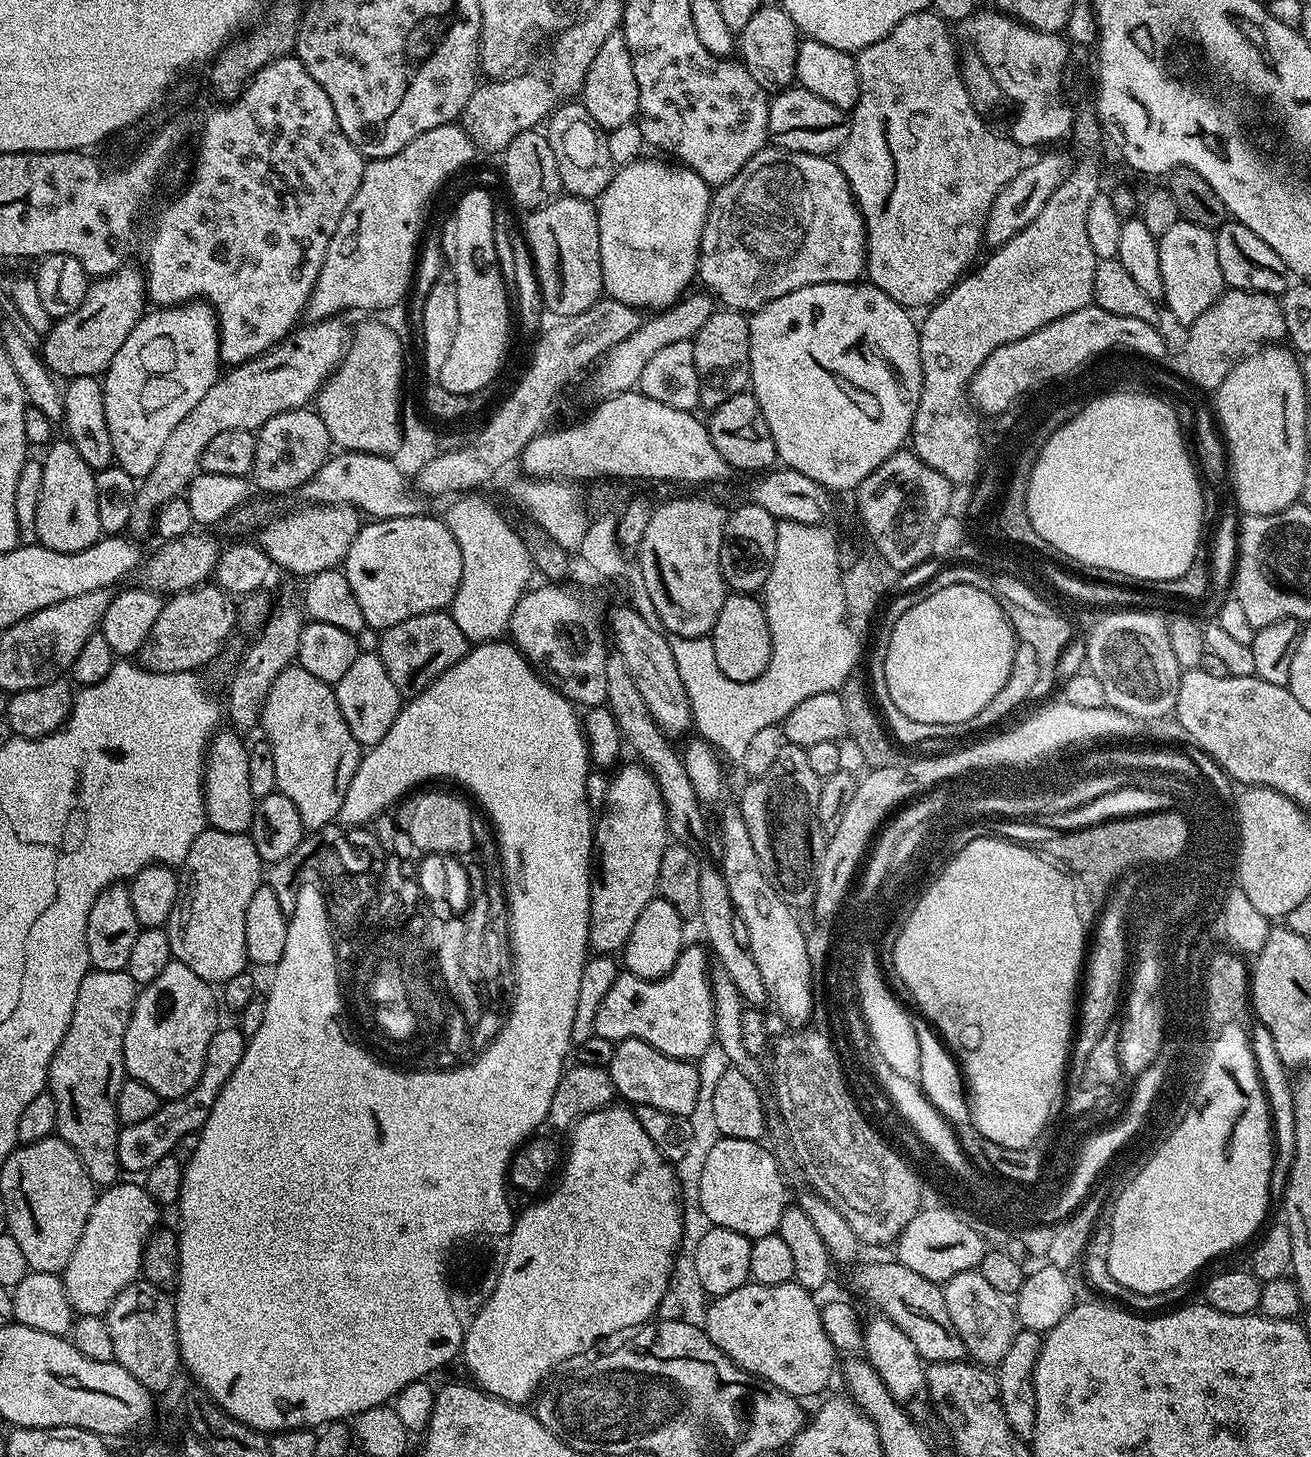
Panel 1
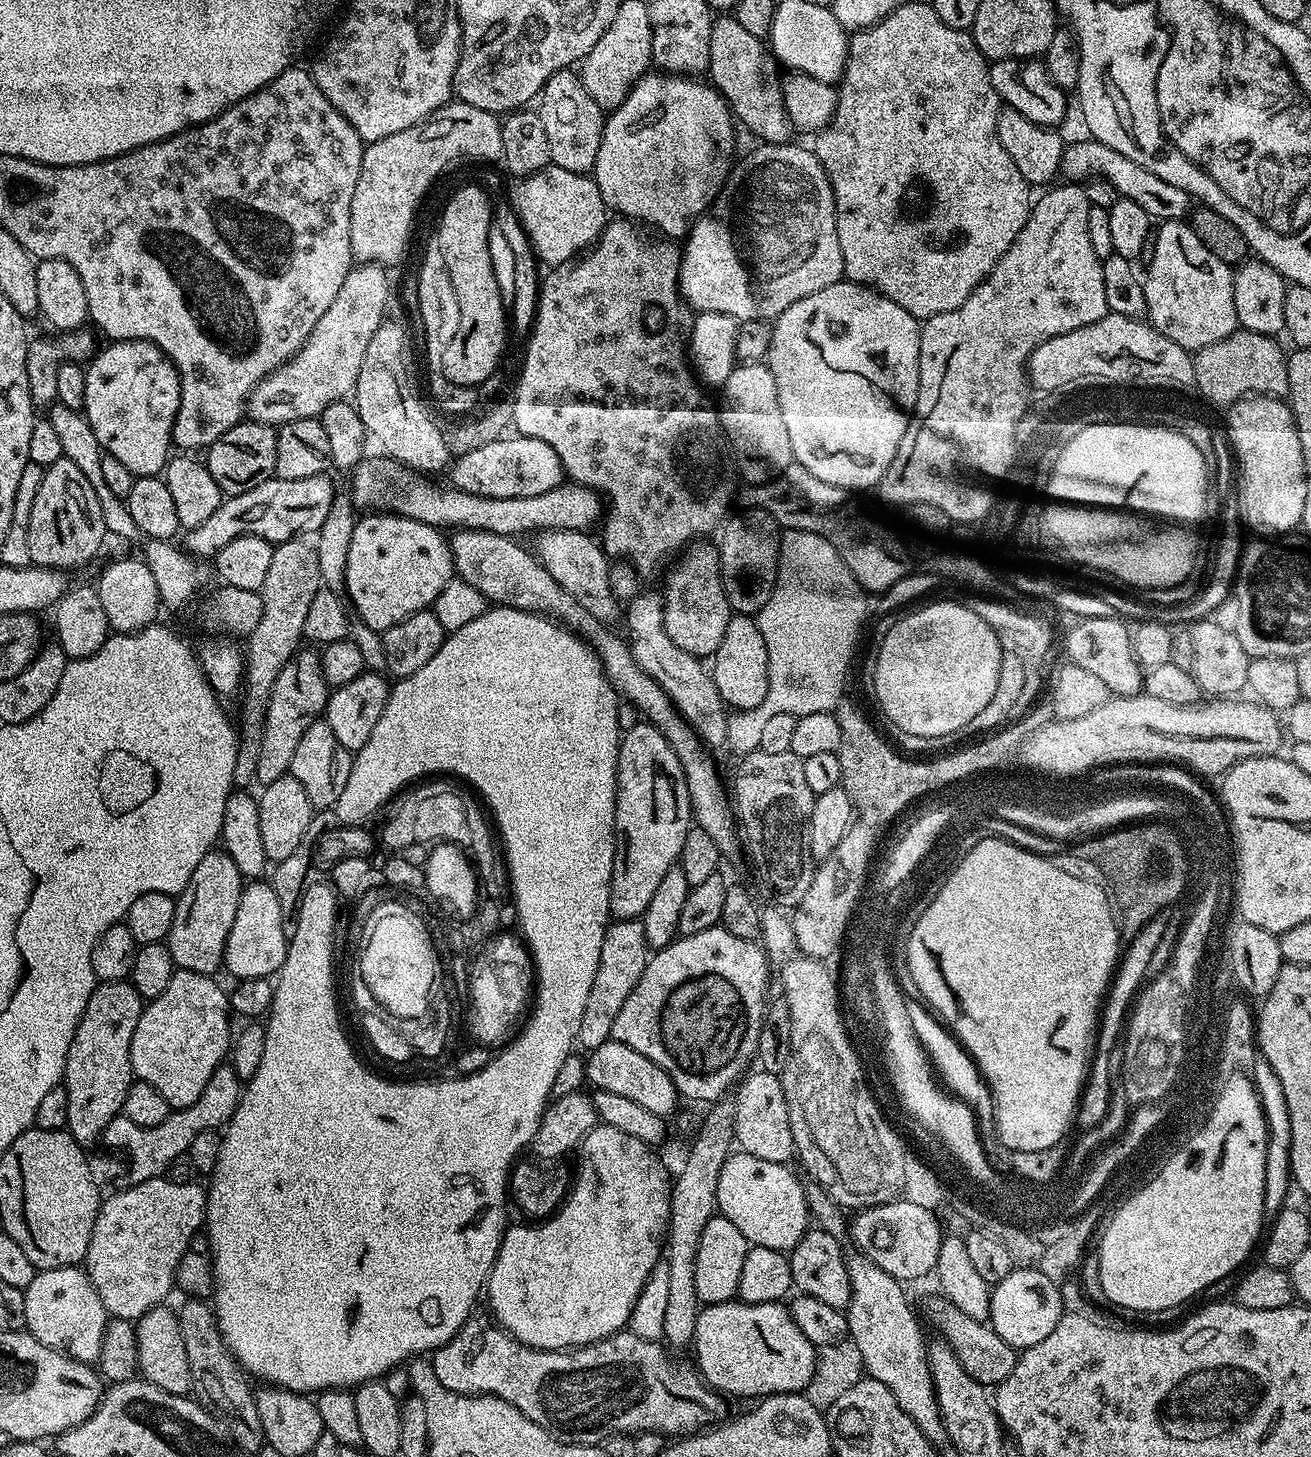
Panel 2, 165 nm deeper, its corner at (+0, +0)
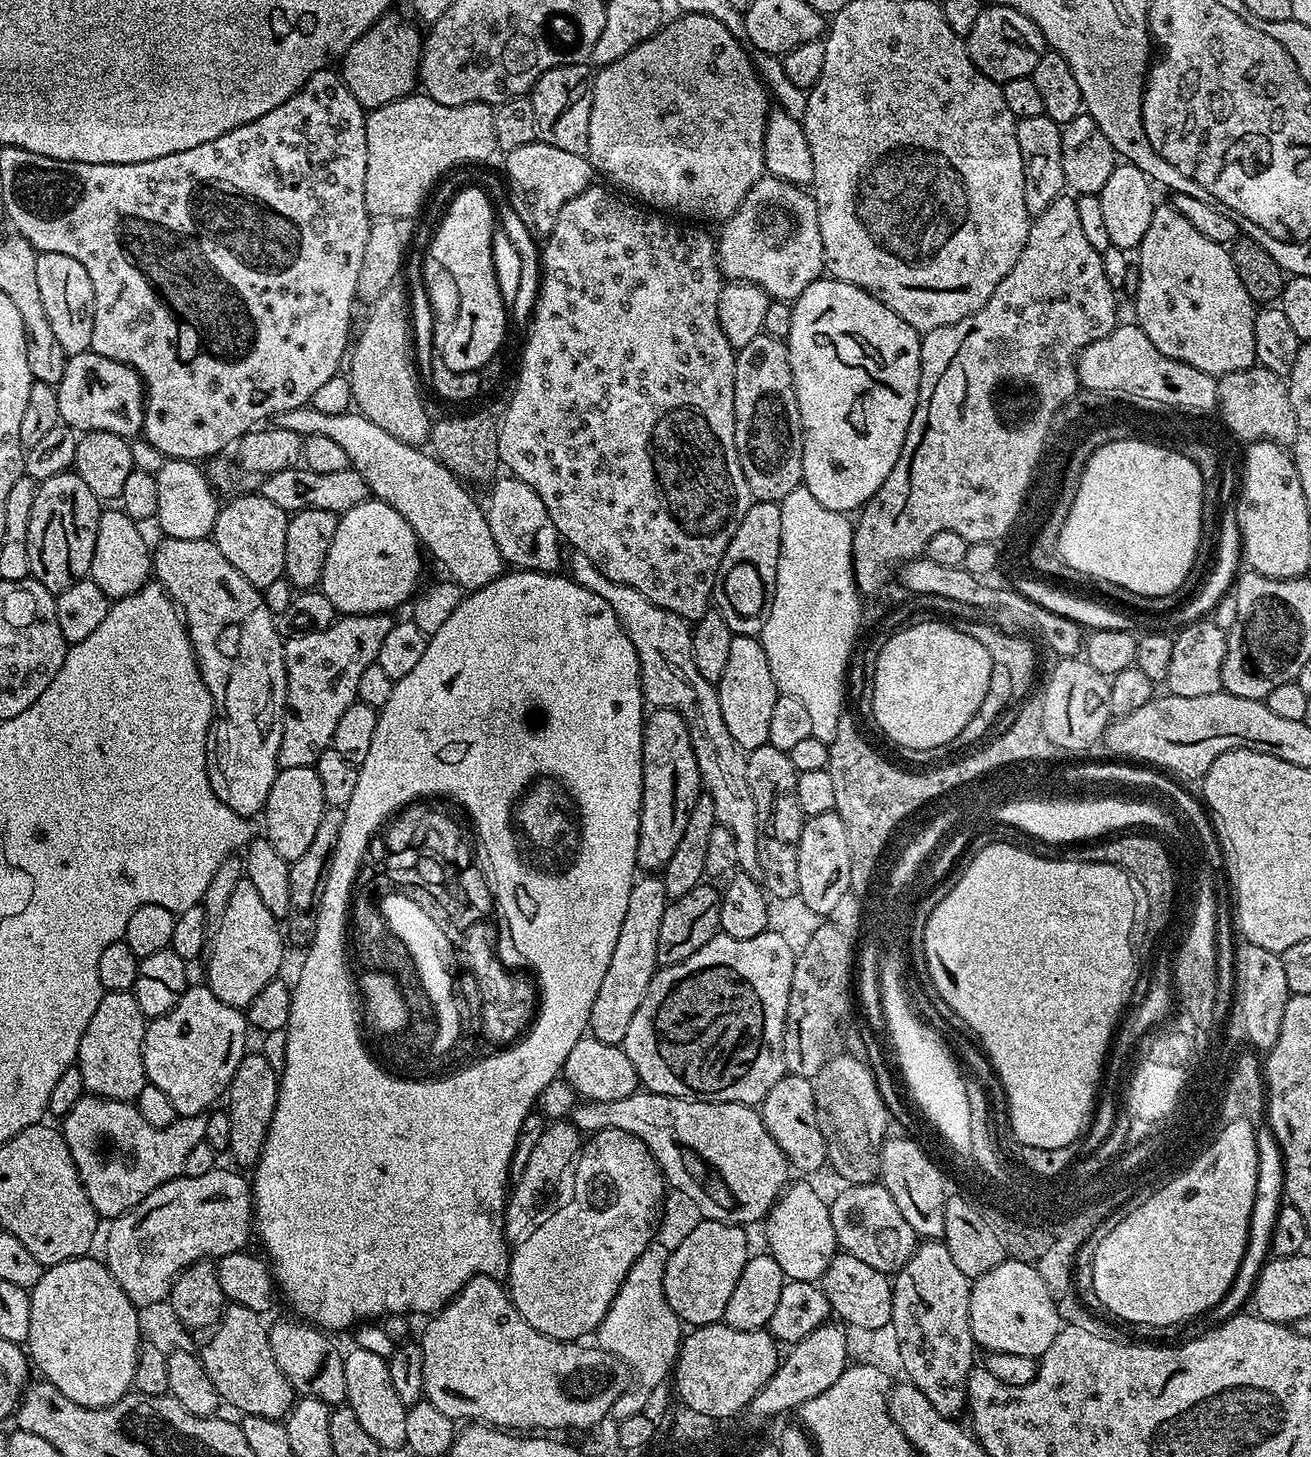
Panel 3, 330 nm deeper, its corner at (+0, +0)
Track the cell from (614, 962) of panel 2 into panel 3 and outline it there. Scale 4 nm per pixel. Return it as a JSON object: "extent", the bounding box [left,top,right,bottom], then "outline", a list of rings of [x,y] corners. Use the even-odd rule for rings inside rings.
{"extent":[588,874,668,1045],"outline":[[[656,874],[641,875],[630,890],[626,918],[622,918],[622,930],[618,930],[618,942],[614,942],[614,954],[610,954],[610,966],[606,966],[594,1006],[590,1006],[588,1032],[598,1042],[623,1045],[626,1029],[638,1006],[642,1006],[642,998],[646,998],[646,990],[650,990],[650,982],[658,970],[658,930],[668,902],[663,879]]]}

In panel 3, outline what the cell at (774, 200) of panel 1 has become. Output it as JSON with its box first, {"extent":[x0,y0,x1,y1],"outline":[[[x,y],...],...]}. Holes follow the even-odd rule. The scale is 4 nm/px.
{"extent":[716,175,824,302],"outline":[[[763,175],[759,180],[754,182],[754,186],[750,186],[750,190],[746,194],[746,198],[738,206],[738,210],[734,210],[732,217],[723,221],[724,228],[718,232],[716,240],[716,263],[720,265],[721,277],[727,278],[732,282],[743,282],[746,284],[757,284],[769,298],[773,301],[794,302],[802,294],[802,290],[806,290],[806,286],[810,286],[816,280],[821,279],[824,272],[824,255],[822,254],[822,232],[818,230],[818,210],[816,209],[816,199],[812,196],[811,191],[805,190],[799,184],[791,184],[777,176]]]}

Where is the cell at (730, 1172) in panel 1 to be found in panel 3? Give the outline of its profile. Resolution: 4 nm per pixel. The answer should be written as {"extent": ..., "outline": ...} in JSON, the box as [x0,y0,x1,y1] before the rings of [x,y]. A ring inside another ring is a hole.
{"extent":[762,1183,838,1281],"outline":[[[793,1183],[777,1200],[775,1206],[770,1209],[767,1216],[762,1221],[764,1236],[768,1239],[767,1251],[782,1266],[785,1277],[788,1280],[809,1280],[819,1281],[824,1275],[826,1266],[830,1266],[832,1259],[836,1257],[838,1245],[834,1234],[834,1222],[830,1218],[830,1204],[827,1199],[816,1193],[816,1188],[812,1184]]]}

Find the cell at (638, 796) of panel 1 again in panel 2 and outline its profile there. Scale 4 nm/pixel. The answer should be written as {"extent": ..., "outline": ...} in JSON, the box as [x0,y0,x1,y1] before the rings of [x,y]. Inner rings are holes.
{"extent":[610,722,694,920],"outline":[[[641,722],[627,729],[620,738],[616,771],[616,853],[610,882],[610,913],[618,920],[643,917],[650,898],[666,870],[680,859],[682,842],[693,827],[694,817],[686,774],[678,754],[652,724]]]}

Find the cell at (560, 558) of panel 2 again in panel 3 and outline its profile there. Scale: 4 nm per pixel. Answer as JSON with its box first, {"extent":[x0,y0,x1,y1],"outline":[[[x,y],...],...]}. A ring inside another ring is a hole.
{"extent":[486,474,562,573],"outline":[[[504,474],[497,479],[492,488],[492,497],[486,500],[486,515],[490,534],[498,542],[505,565],[526,572],[559,573],[562,568],[560,544],[562,537],[557,532],[542,498],[523,480],[512,474]]]}

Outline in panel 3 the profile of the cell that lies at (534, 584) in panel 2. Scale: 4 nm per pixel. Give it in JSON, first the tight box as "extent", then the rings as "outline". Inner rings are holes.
{"extent":[274,403,506,590],"outline":[[[311,403],[298,406],[294,410],[286,410],[274,417],[275,427],[282,430],[294,430],[301,438],[306,436],[321,436],[330,438],[330,442],[338,442],[342,450],[346,450],[346,458],[349,465],[355,468],[358,474],[362,474],[364,481],[368,483],[368,491],[375,499],[385,500],[391,508],[398,510],[406,522],[414,530],[417,540],[421,545],[448,571],[447,579],[451,583],[464,590],[475,590],[494,582],[504,575],[506,565],[502,554],[498,550],[498,542],[494,542],[494,534],[490,534],[490,526],[485,509],[463,488],[457,475],[429,454],[423,447],[407,444],[394,434],[386,434],[382,426],[374,426],[370,418],[361,416],[359,411],[349,410],[346,412],[323,412],[312,407]]]}

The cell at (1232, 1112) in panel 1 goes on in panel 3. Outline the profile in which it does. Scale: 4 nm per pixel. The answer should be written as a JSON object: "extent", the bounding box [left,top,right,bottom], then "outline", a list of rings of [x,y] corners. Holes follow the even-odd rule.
{"extent":[1093,1121,1258,1326],"outline":[[[1253,1121],[1234,1122],[1232,1128],[1224,1131],[1224,1136],[1218,1137],[1216,1145],[1204,1154],[1200,1161],[1196,1162],[1191,1170],[1186,1170],[1182,1178],[1178,1178],[1176,1184],[1164,1186],[1162,1191],[1154,1194],[1154,1199],[1145,1202],[1144,1208],[1136,1211],[1136,1216],[1126,1214],[1122,1216],[1118,1226],[1114,1226],[1111,1234],[1106,1234],[1103,1243],[1099,1243],[1097,1253],[1093,1260],[1093,1286],[1100,1299],[1100,1308],[1103,1311],[1113,1312],[1120,1320],[1125,1320],[1129,1326],[1140,1323],[1150,1323],[1152,1326],[1179,1326],[1183,1320],[1191,1316],[1200,1316],[1207,1313],[1220,1299],[1228,1293],[1228,1288],[1234,1282],[1238,1266],[1242,1262],[1244,1252],[1248,1248],[1248,1227],[1254,1210],[1254,1194],[1258,1186],[1258,1146],[1256,1145],[1256,1128]]]}

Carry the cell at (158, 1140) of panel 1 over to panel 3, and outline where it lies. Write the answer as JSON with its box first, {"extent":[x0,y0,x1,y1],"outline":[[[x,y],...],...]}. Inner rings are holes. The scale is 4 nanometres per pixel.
{"extent":[62,1094,208,1218],"outline":[[[86,1094],[78,1102],[74,1102],[74,1110],[70,1110],[62,1117],[62,1131],[66,1138],[66,1146],[70,1148],[70,1158],[74,1158],[74,1166],[80,1175],[82,1186],[94,1206],[97,1217],[115,1218],[121,1216],[126,1210],[138,1206],[146,1194],[150,1194],[158,1186],[175,1180],[183,1173],[186,1166],[186,1158],[190,1150],[198,1146],[198,1142],[204,1140],[206,1134],[206,1122],[208,1116],[182,1116],[176,1119],[170,1126],[155,1128],[138,1114],[135,1103],[127,1100],[104,1100],[100,1096]],[[120,1159],[128,1162],[124,1166],[116,1167],[115,1162]],[[114,1171],[114,1182],[94,1182],[94,1172],[102,1176],[108,1176]]]}

